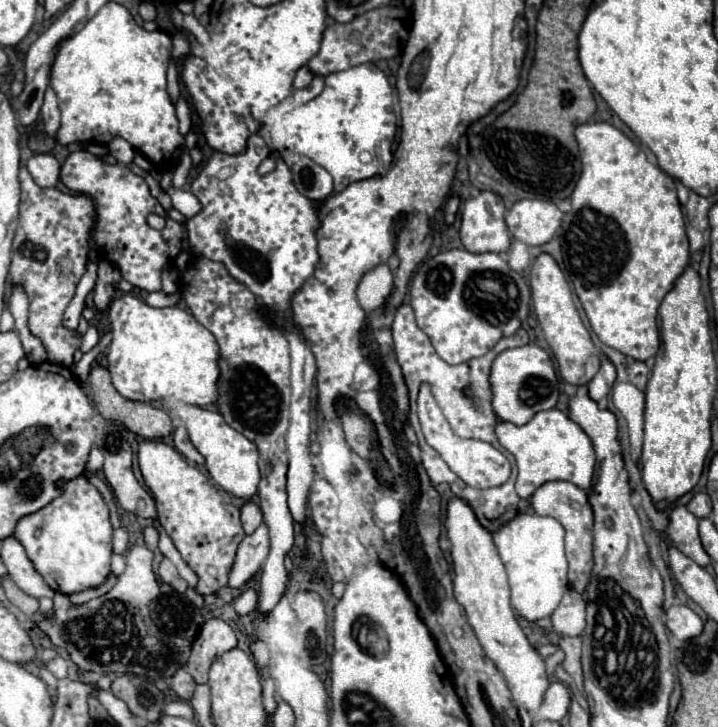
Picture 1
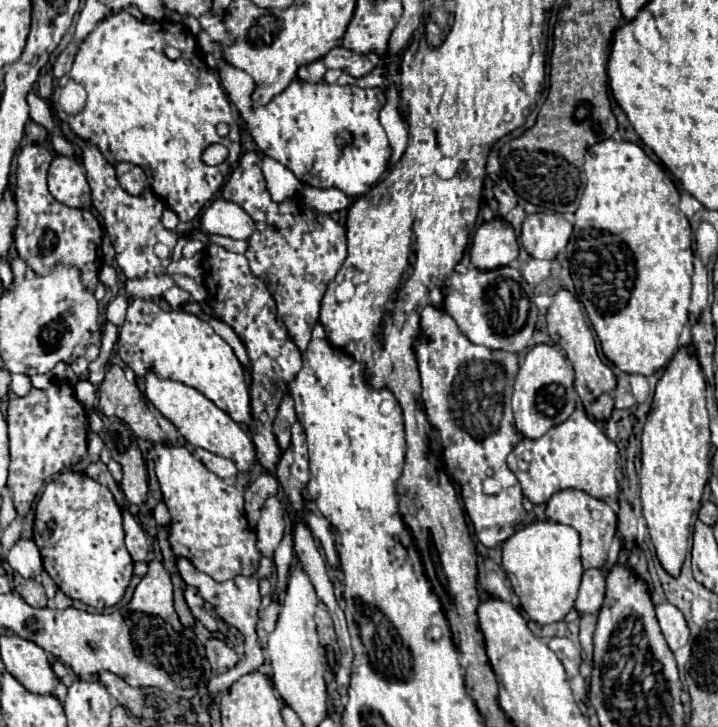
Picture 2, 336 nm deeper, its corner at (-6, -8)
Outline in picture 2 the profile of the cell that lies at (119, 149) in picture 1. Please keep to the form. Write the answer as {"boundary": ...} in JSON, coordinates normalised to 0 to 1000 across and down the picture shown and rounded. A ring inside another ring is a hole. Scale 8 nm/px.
{"boundary":[[[167,223],[167,226],[162,226],[162,242],[164,242],[164,253],[178,267],[189,270],[206,259],[206,245],[203,245],[201,234],[195,234],[192,228]]]}

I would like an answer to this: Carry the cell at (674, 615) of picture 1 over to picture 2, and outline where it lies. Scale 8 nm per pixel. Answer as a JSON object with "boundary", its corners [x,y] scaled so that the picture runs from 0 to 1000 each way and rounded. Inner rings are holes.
{"boundary":[[[916,831],[914,834],[914,853],[919,861],[919,872],[928,883],[928,889],[939,897],[942,891],[958,886],[958,861],[953,847],[947,845],[944,836],[933,834],[933,831]]]}

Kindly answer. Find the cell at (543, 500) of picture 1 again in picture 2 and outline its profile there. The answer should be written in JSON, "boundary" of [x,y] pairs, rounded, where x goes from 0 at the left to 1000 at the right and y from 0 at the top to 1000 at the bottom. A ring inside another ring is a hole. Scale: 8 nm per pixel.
{"boundary":[[[783,674],[783,677],[774,677],[766,685],[760,707],[763,707],[766,715],[780,718],[780,721],[791,721],[808,735],[808,743],[811,743],[811,776],[816,781],[819,779],[844,779],[847,776],[847,754],[850,754],[850,746],[852,746],[852,740],[858,735],[855,732],[858,710],[855,710],[852,699],[844,691],[825,685],[811,674]],[[827,704],[833,704],[836,713],[827,713],[825,710]]]}

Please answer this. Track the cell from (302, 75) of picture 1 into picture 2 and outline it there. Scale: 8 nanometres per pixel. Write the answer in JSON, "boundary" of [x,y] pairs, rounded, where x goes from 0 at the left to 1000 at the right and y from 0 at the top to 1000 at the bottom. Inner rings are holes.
{"boundary":[[[437,83],[437,85],[415,94],[415,107],[426,110],[426,113],[448,113],[451,102],[454,102],[454,91],[448,83]]]}

